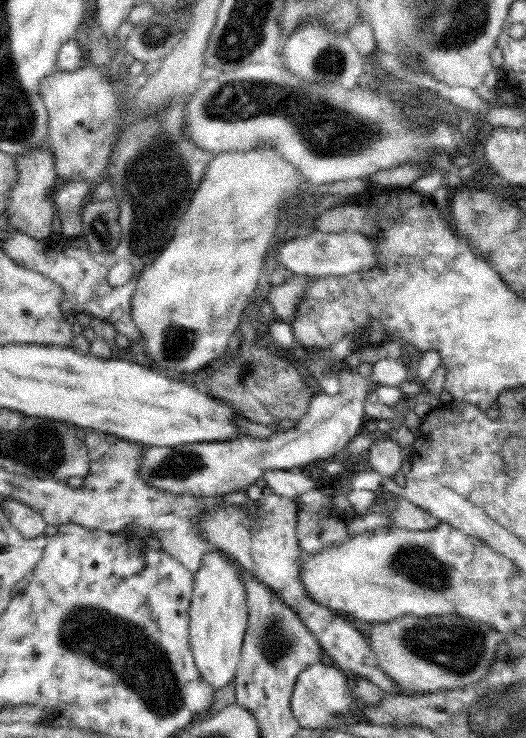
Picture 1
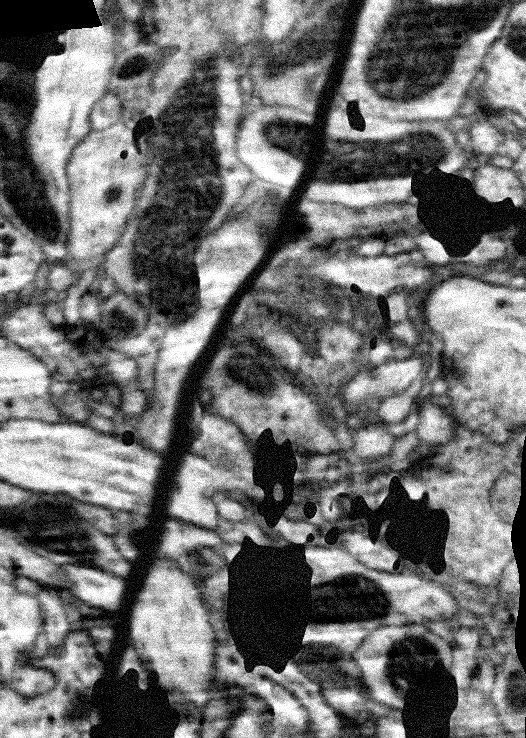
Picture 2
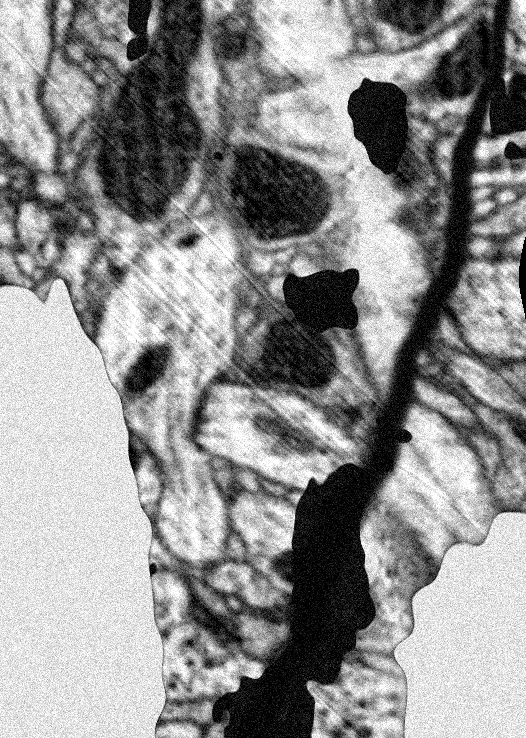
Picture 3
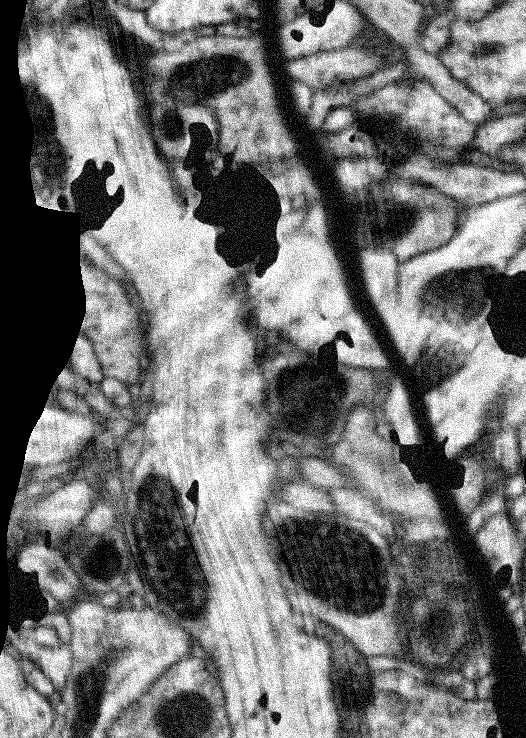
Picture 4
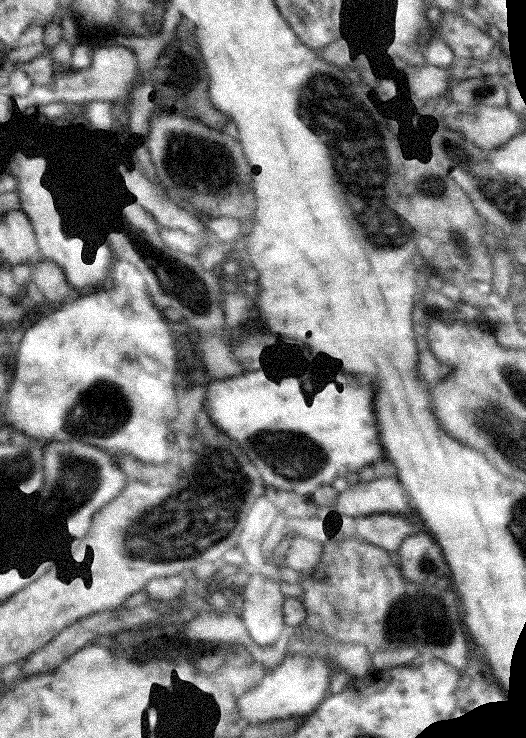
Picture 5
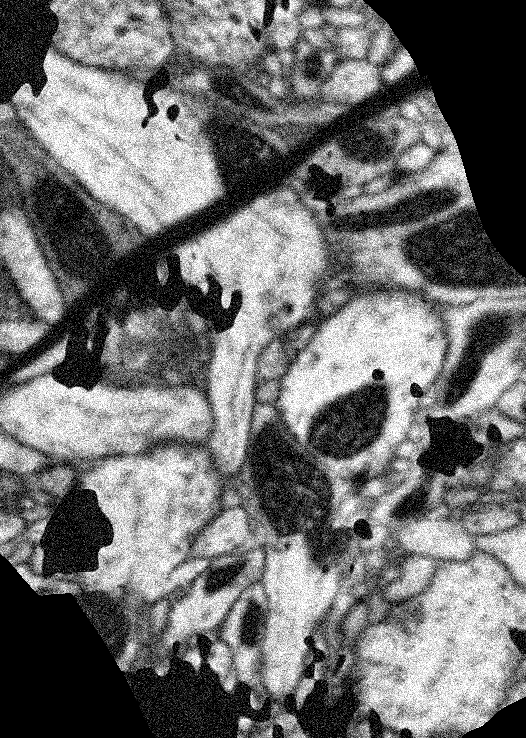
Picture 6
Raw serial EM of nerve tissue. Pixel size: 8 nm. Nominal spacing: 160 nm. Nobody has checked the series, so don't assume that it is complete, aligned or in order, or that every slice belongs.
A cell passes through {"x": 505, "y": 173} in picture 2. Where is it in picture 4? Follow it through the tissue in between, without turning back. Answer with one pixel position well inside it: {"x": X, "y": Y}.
{"x": 40, "y": 565}

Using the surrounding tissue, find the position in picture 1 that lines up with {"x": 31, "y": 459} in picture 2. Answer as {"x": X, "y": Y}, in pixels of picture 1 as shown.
{"x": 29, "y": 384}

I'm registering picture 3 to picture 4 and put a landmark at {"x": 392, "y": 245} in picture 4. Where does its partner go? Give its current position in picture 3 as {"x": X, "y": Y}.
{"x": 160, "y": 518}

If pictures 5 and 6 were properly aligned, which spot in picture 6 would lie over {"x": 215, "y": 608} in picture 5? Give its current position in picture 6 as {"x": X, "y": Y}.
{"x": 414, "y": 576}

